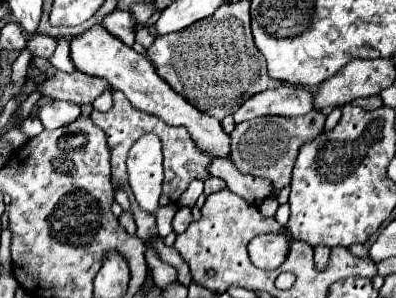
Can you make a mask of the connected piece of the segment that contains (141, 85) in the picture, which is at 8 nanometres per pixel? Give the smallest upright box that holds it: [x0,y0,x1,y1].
[71,25,229,157]

